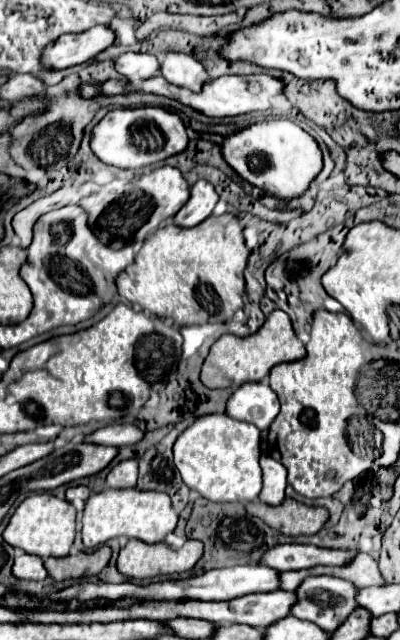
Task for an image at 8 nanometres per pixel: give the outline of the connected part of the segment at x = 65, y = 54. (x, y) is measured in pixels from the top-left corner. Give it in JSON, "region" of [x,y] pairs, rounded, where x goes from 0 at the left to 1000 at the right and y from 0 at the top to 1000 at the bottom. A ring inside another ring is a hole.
{"region":[[[233,42],[208,52],[153,55],[138,67],[123,67],[103,83],[103,102],[118,111],[153,111],[238,92],[243,83],[283,70],[283,48],[273,42]]]}

